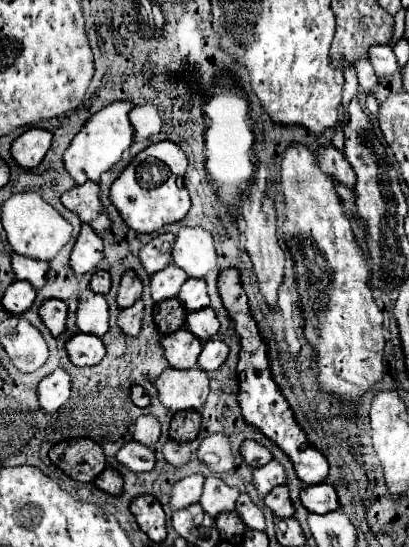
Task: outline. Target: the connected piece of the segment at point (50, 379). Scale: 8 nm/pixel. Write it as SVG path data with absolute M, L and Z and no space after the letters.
M57 369L41 379L37 393L43 413L55 413L71 395L71 377L63 369Z

